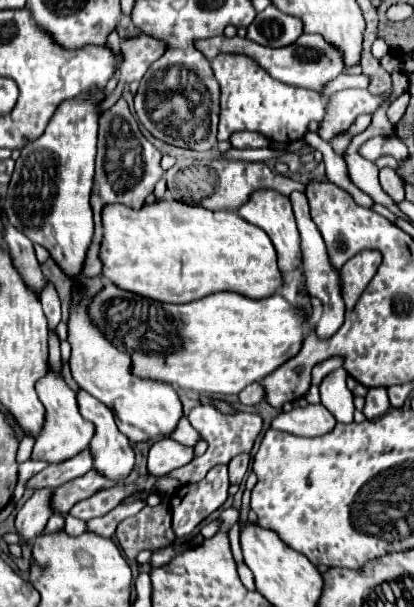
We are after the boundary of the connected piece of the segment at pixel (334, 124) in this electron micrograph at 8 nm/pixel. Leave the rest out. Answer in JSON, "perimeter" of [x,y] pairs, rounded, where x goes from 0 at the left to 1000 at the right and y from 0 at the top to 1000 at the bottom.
{"perimeter":[[[826,148],[797,158],[797,168],[787,171],[787,191],[768,211],[768,224],[797,234],[807,224],[836,217],[870,188],[903,188],[942,158],[947,148],[928,155],[894,155],[889,148]]]}

